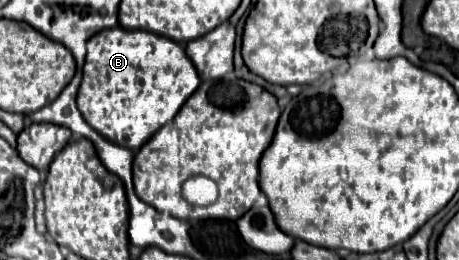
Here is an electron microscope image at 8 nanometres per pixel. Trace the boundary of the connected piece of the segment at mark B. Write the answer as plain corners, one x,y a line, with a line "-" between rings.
116,26
88,40
78,110
84,120
108,140
138,150
164,124
172,122
198,84
198,72
178,42
156,36
154,32

